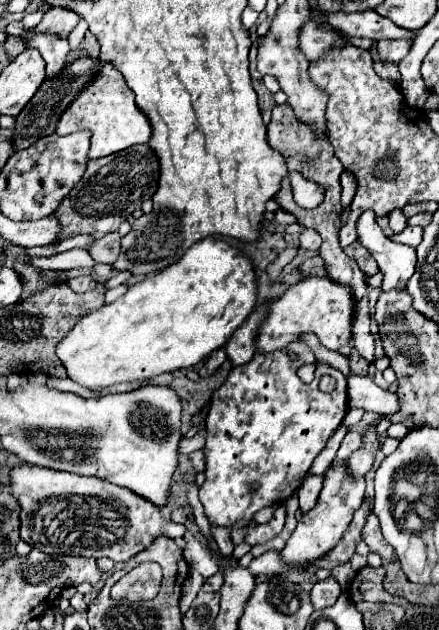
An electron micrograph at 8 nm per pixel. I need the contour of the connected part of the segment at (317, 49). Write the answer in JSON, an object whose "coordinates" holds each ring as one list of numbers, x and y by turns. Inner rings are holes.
{"coordinates":[[310,19,300,31,300,51,308,57,308,61,316,61,328,53,336,35,336,31,326,31,326,23,318,27,314,19]]}

